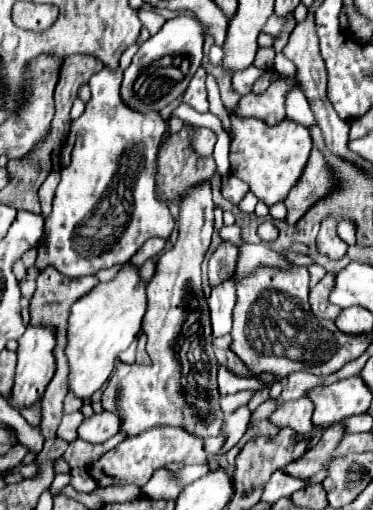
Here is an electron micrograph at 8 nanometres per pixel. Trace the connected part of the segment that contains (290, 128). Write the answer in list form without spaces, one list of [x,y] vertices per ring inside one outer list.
[[[231,115],[231,123],[231,175],[245,181],[267,207],[285,201],[307,165],[311,153],[309,129],[291,119],[285,119],[275,127],[267,127],[261,119],[239,119]]]

